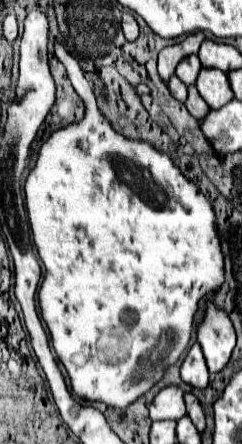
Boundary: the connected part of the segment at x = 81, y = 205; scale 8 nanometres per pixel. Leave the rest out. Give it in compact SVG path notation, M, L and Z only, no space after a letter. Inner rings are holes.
M62 43L54 45L54 55L66 67L68 79L72 81L72 87L76 89L76 93L84 99L86 117L80 123L72 123L72 125L58 129L56 133L50 135L50 139L40 147L36 167L30 171L26 185L24 185L32 241L38 249L38 255L40 255L44 267L46 267L46 275L44 275L44 281L42 281L42 287L38 293L38 301L40 301L40 309L42 309L42 319L46 321L50 335L52 335L52 347L54 347L58 359L62 361L62 365L68 369L68 375L72 381L72 391L82 399L102 401L108 407L122 409L122 407L128 407L138 397L142 397L162 377L164 369L168 365L172 365L186 351L188 341L190 341L190 331L192 331L192 317L198 309L198 301L202 297L206 297L208 293L216 291L224 279L224 257L220 251L218 233L214 231L214 209L210 207L208 199L198 191L198 187L194 183L190 183L180 173L178 167L174 167L172 159L166 153L156 151L150 143L130 141L130 139L124 139L122 135L118 135L110 127L110 123L102 115L102 111L98 109L94 89L90 87L90 83L86 83L84 71L80 69L78 61L64 49ZM162 339L170 339L170 347L166 349L166 357L164 359L150 359L150 353L154 353L158 349Z

